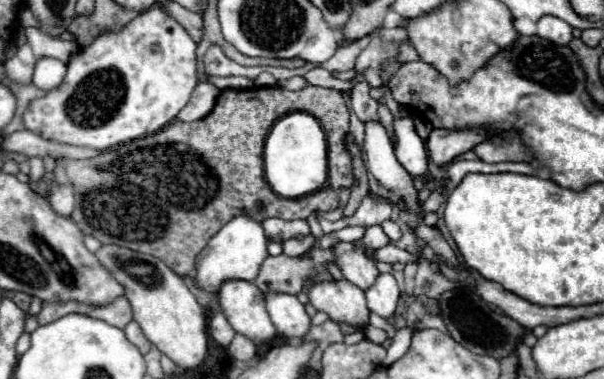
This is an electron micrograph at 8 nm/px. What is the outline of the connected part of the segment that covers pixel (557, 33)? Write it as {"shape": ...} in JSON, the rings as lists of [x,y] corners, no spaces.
{"shape":[[[542,17],[538,23],[538,37],[552,41],[554,45],[566,47],[572,41],[572,27],[558,17]]]}

